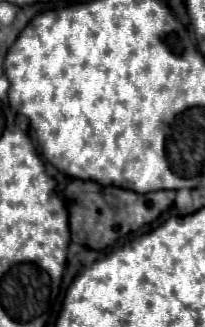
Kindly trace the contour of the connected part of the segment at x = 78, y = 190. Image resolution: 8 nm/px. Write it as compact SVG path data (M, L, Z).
M71 180L63 192L69 206L69 228L71 240L93 250L101 250L113 244L117 238L127 236L131 230L139 230L143 224L153 222L165 212L173 200L175 190L157 190L147 194L137 194L119 186L101 186L93 180Z

